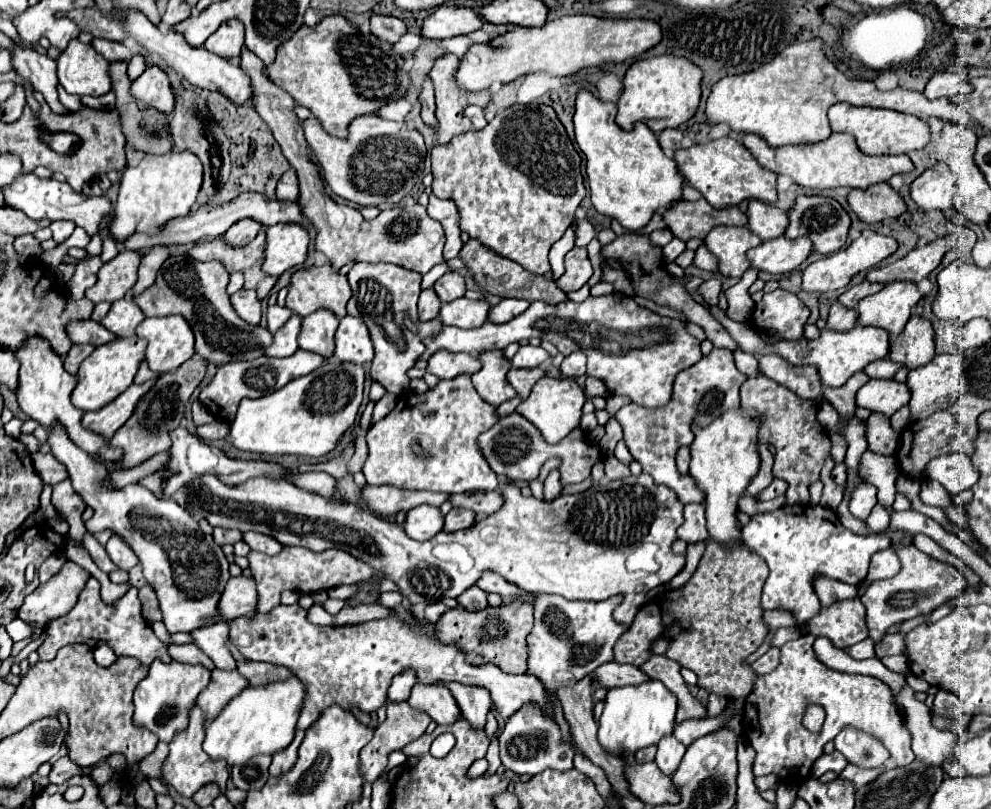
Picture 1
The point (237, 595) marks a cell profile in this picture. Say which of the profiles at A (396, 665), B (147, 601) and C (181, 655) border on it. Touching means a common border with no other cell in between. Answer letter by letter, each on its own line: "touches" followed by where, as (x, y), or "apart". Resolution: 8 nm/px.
A: touches (240, 616)
B: apart
C: apart

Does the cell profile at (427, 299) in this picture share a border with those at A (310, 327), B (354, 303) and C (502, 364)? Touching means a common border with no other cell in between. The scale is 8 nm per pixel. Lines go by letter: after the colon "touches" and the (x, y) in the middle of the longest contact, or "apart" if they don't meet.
A: apart
B: touches (417, 313)
C: apart

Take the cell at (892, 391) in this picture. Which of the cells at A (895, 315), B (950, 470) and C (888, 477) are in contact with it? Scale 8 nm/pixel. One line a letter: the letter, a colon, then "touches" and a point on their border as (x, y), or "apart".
A: apart
B: apart
C: apart

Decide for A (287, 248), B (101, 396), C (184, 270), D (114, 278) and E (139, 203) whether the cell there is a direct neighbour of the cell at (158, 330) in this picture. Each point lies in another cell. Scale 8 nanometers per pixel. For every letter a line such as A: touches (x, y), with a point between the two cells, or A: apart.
A: apart
B: touches (146, 343)
C: touches (188, 324)
D: apart
E: apart

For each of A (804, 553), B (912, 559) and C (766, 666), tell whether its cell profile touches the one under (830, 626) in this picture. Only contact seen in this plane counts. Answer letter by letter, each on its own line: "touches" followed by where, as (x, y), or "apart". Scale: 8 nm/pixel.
A: touches (814, 615)
B: touches (865, 616)
C: apart

